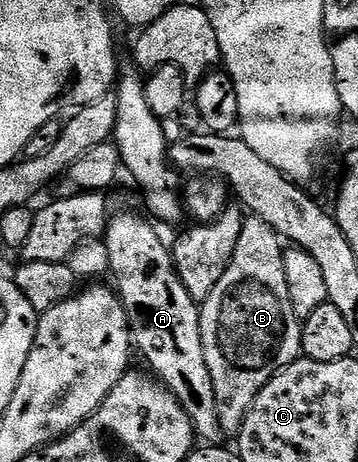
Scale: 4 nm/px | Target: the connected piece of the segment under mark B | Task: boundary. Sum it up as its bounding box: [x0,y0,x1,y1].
[200,216,302,434]

